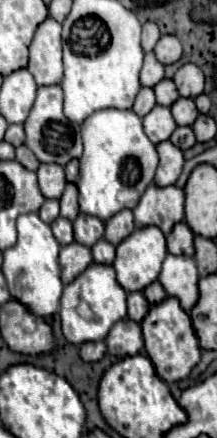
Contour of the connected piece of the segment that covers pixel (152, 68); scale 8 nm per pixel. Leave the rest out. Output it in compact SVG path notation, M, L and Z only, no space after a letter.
M145 53L145 61L143 61L143 69L141 69L141 85L155 87L163 77L165 77L163 65L157 61L157 57L153 53Z

